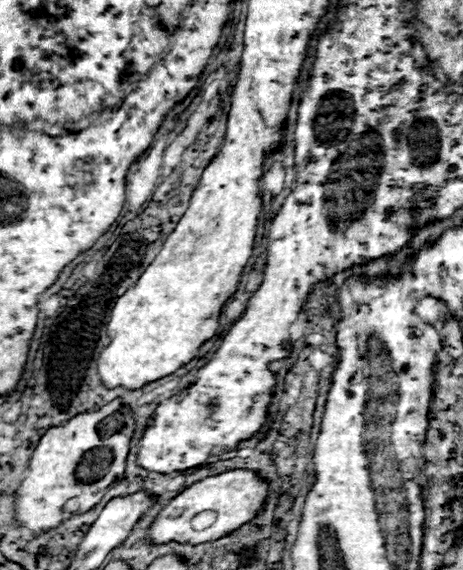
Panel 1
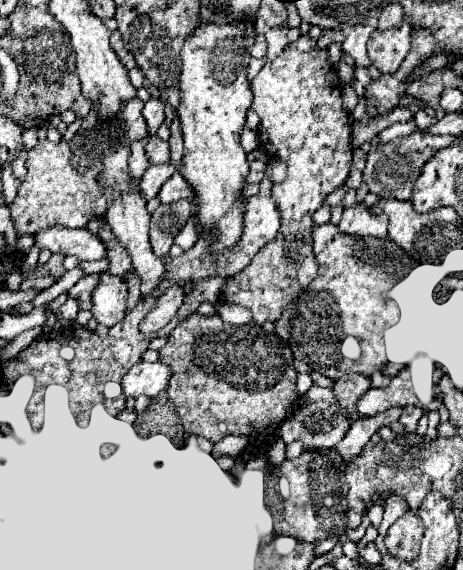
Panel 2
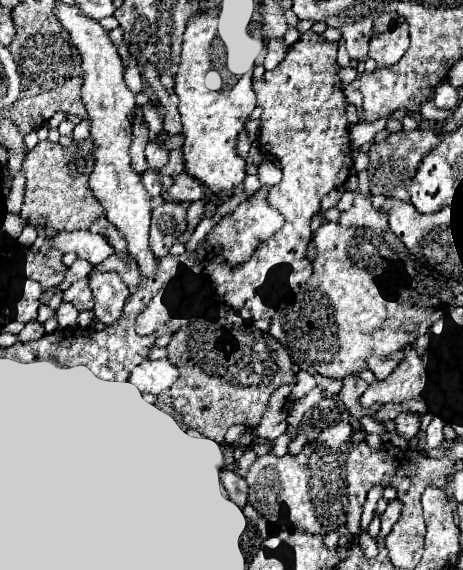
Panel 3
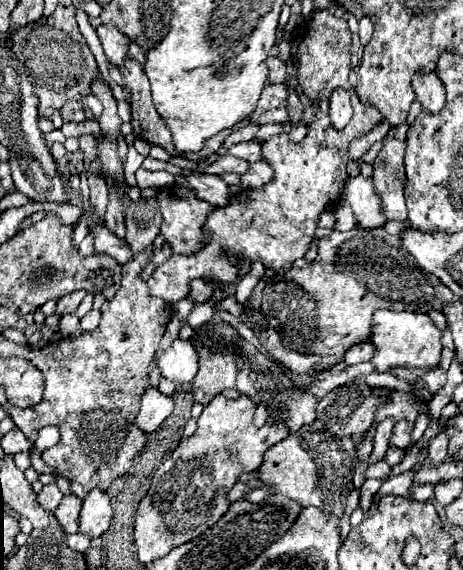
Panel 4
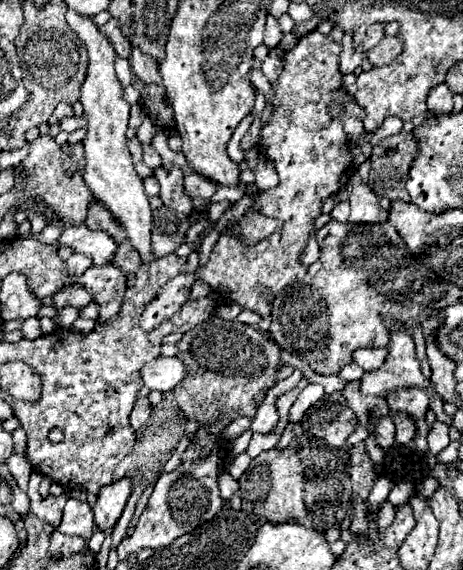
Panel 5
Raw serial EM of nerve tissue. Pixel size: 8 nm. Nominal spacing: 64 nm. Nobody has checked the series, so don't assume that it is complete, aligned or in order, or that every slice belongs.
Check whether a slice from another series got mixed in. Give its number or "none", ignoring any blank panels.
1

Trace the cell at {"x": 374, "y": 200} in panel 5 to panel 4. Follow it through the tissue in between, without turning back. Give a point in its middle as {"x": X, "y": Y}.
{"x": 366, "y": 204}

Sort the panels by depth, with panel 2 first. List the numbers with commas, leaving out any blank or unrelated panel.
2, 3, 5, 4

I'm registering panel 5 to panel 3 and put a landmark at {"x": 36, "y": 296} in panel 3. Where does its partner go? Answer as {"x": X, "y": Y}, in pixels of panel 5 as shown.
{"x": 30, "y": 293}

